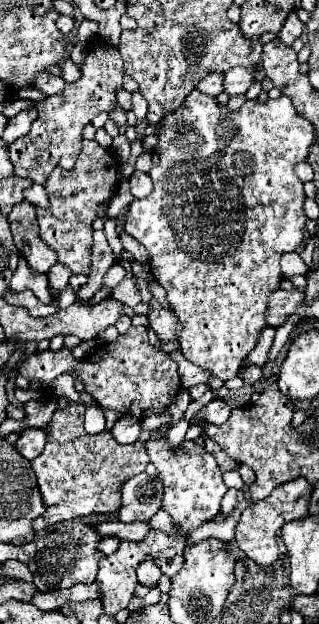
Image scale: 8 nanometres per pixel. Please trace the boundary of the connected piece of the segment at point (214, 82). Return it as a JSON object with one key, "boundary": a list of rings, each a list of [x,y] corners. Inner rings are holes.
{"boundary":[[[210,74],[196,84],[196,90],[200,90],[202,94],[208,94],[208,96],[218,96],[224,90],[222,78],[224,78],[224,74]]]}

